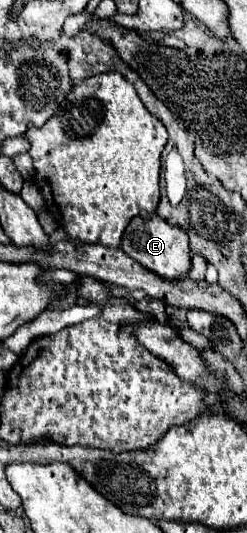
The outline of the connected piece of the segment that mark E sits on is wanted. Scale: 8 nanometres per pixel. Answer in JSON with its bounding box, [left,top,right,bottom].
[121,215,191,281]

